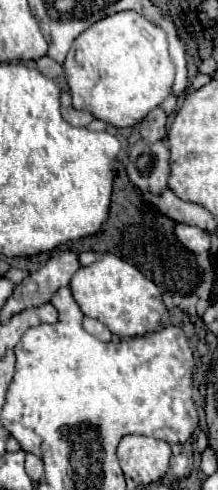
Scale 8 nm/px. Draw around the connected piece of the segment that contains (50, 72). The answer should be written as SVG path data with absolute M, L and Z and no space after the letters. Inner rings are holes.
M42 56L38 62L38 70L44 74L44 76L48 76L48 78L58 78L62 72L64 72L64 68L58 64L58 62L54 62L52 58L48 58L48 56Z

